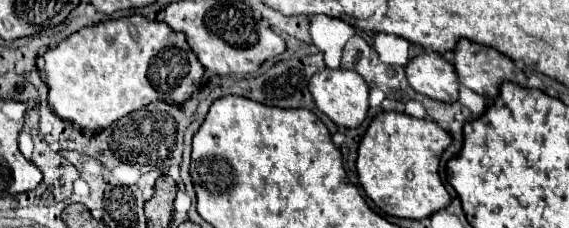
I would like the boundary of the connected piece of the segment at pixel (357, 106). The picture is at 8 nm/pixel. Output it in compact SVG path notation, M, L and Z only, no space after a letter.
M322 69L310 79L310 93L316 107L326 113L338 127L360 127L368 115L368 85L356 71L346 69Z

